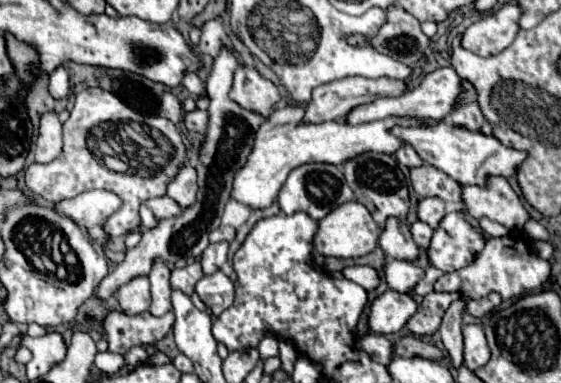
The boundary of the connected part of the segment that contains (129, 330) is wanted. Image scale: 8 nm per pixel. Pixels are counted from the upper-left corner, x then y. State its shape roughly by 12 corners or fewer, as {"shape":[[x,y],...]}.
{"shape":[[112,311],[104,321],[108,351],[162,341],[172,313],[130,317]]}

